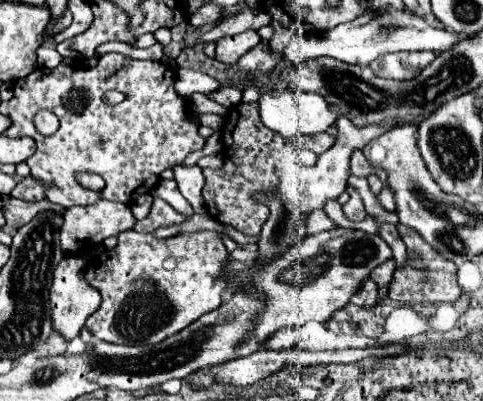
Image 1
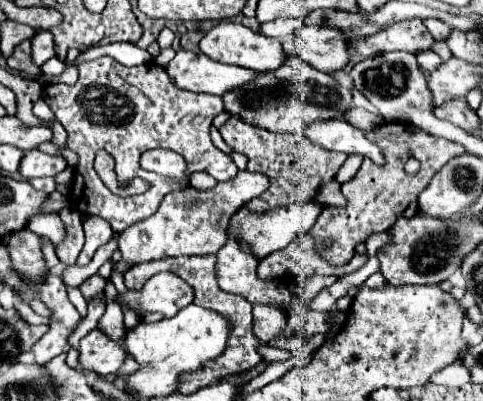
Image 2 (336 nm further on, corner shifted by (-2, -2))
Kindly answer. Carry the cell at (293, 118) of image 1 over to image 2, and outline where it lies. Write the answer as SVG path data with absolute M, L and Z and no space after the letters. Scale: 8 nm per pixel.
M331 120L331 122L313 122L307 126L303 132L311 142L323 146L325 150L335 150L335 152L345 152L345 154L359 154L369 158L373 164L383 166L385 158L383 152L371 144L365 134L351 126L345 120Z

